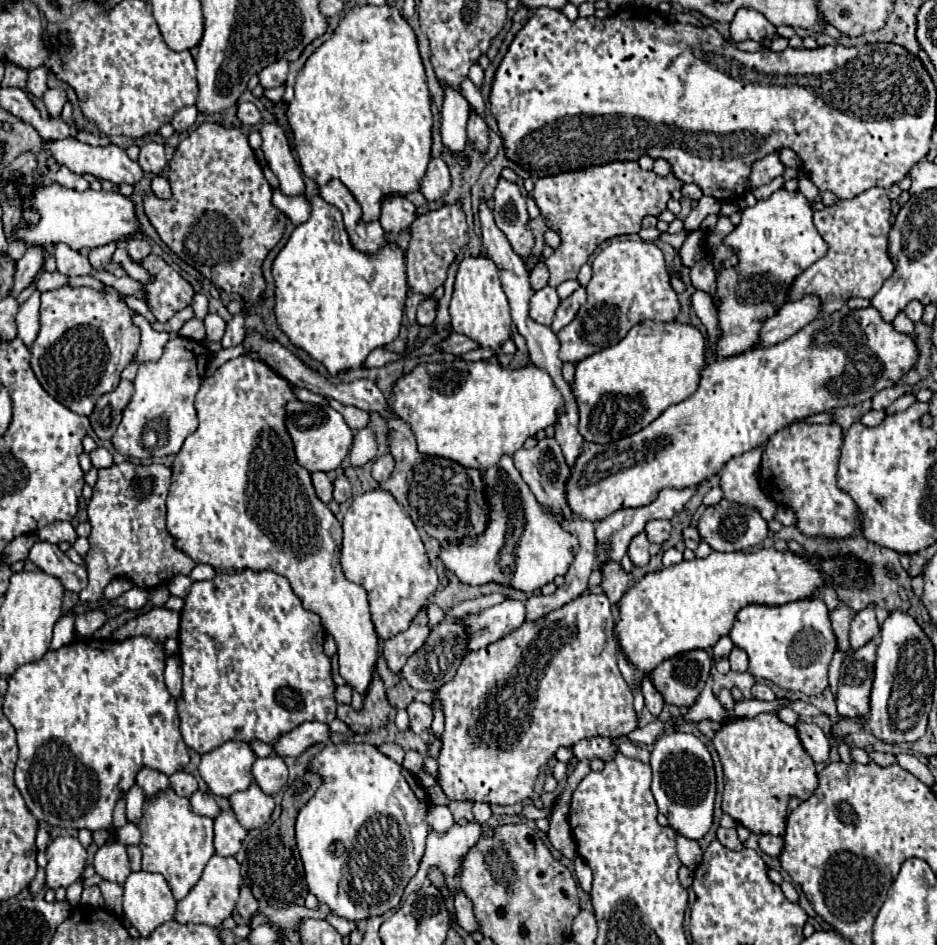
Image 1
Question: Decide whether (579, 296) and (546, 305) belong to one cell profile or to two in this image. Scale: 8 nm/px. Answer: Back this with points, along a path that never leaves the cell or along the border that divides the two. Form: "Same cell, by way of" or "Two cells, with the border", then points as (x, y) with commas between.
Two cells, with the border (551, 327), (552, 320), (554, 319), (556, 313), (556, 308), (558, 308), (558, 306), (560, 305), (561, 300)

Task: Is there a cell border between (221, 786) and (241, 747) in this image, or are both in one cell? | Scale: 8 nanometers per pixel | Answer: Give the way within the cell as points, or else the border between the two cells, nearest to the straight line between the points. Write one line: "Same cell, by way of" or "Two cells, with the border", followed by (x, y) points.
Same cell, by way of (232, 766)

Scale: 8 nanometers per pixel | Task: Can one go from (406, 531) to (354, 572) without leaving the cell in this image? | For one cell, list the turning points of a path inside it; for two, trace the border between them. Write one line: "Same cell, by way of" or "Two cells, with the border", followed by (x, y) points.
Same cell, by way of (385, 550)

